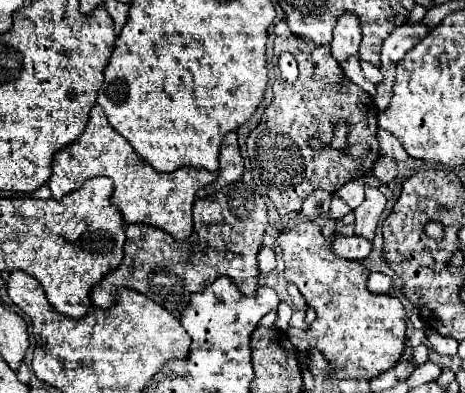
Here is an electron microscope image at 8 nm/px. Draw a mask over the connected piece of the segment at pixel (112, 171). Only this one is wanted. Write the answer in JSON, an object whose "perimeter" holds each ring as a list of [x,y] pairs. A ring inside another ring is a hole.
{"perimeter":[[[100,105],[90,111],[90,121],[82,135],[60,149],[52,161],[52,177],[48,187],[52,199],[62,199],[66,193],[76,191],[86,179],[106,175],[114,181],[112,205],[122,213],[126,223],[146,223],[170,233],[176,239],[186,239],[192,233],[192,203],[200,187],[210,185],[218,173],[198,167],[180,167],[172,173],[160,173],[138,157],[132,145],[108,123]]]}

